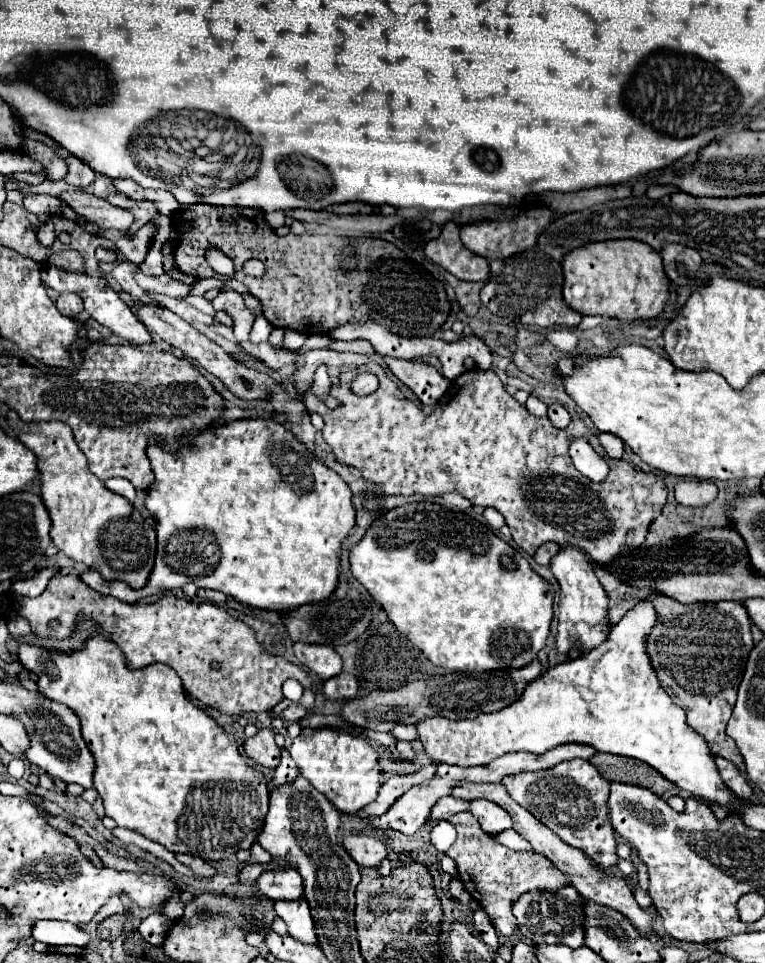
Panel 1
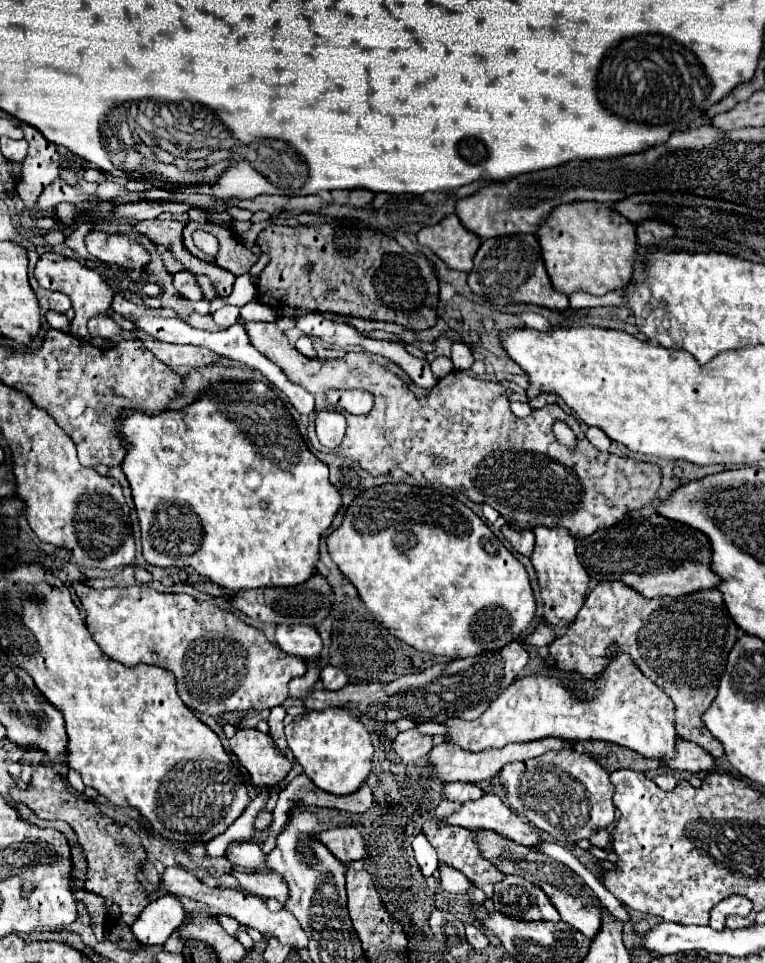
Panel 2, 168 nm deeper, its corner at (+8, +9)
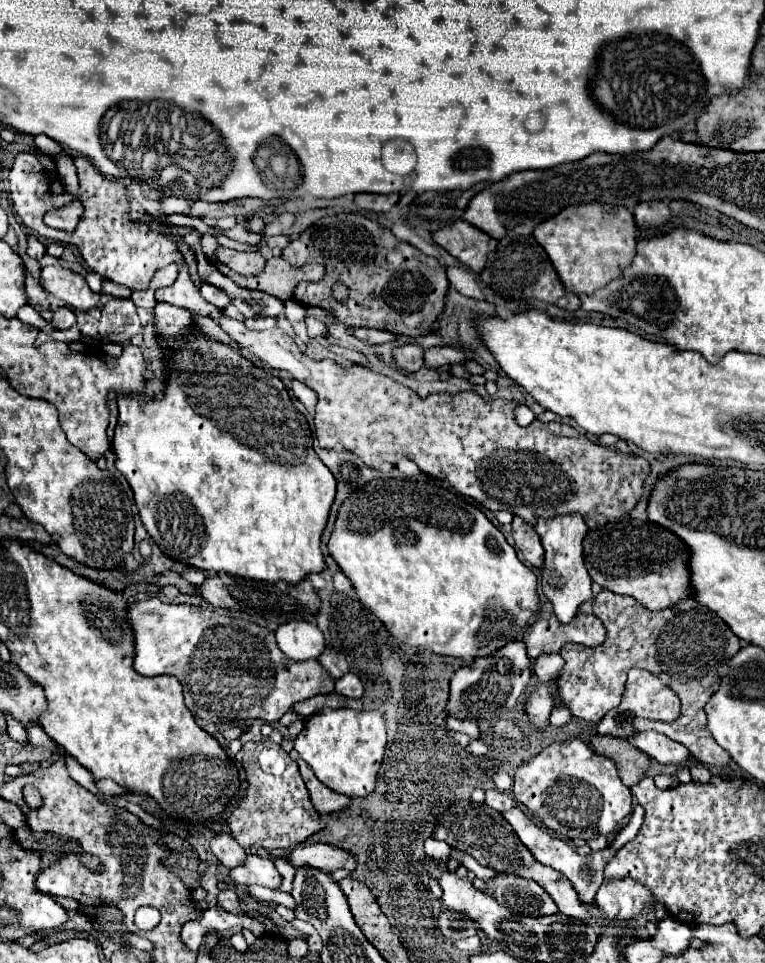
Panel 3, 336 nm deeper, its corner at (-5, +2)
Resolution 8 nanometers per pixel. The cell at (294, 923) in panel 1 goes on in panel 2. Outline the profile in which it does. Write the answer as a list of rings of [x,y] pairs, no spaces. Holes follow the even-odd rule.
[[[232,869],[230,875],[234,875],[240,881],[242,889],[248,891],[248,893],[252,893],[252,895],[258,895],[262,899],[276,897],[280,903],[286,903],[288,901],[286,881],[276,871],[254,873],[254,871],[238,871],[238,869]]]

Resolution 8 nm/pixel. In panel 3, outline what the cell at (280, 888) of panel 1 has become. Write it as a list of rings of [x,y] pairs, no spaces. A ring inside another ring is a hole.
[[[217,834],[211,840],[211,850],[217,856],[217,860],[229,870],[241,866],[249,856],[249,852],[243,846],[239,846],[239,842],[229,834]]]

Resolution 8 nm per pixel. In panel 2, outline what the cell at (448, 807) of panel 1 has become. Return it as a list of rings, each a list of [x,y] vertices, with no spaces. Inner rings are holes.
[[[448,783],[444,787],[444,797],[460,801],[460,803],[466,803],[466,801],[472,801],[472,799],[480,799],[484,793],[486,791],[478,783]]]

